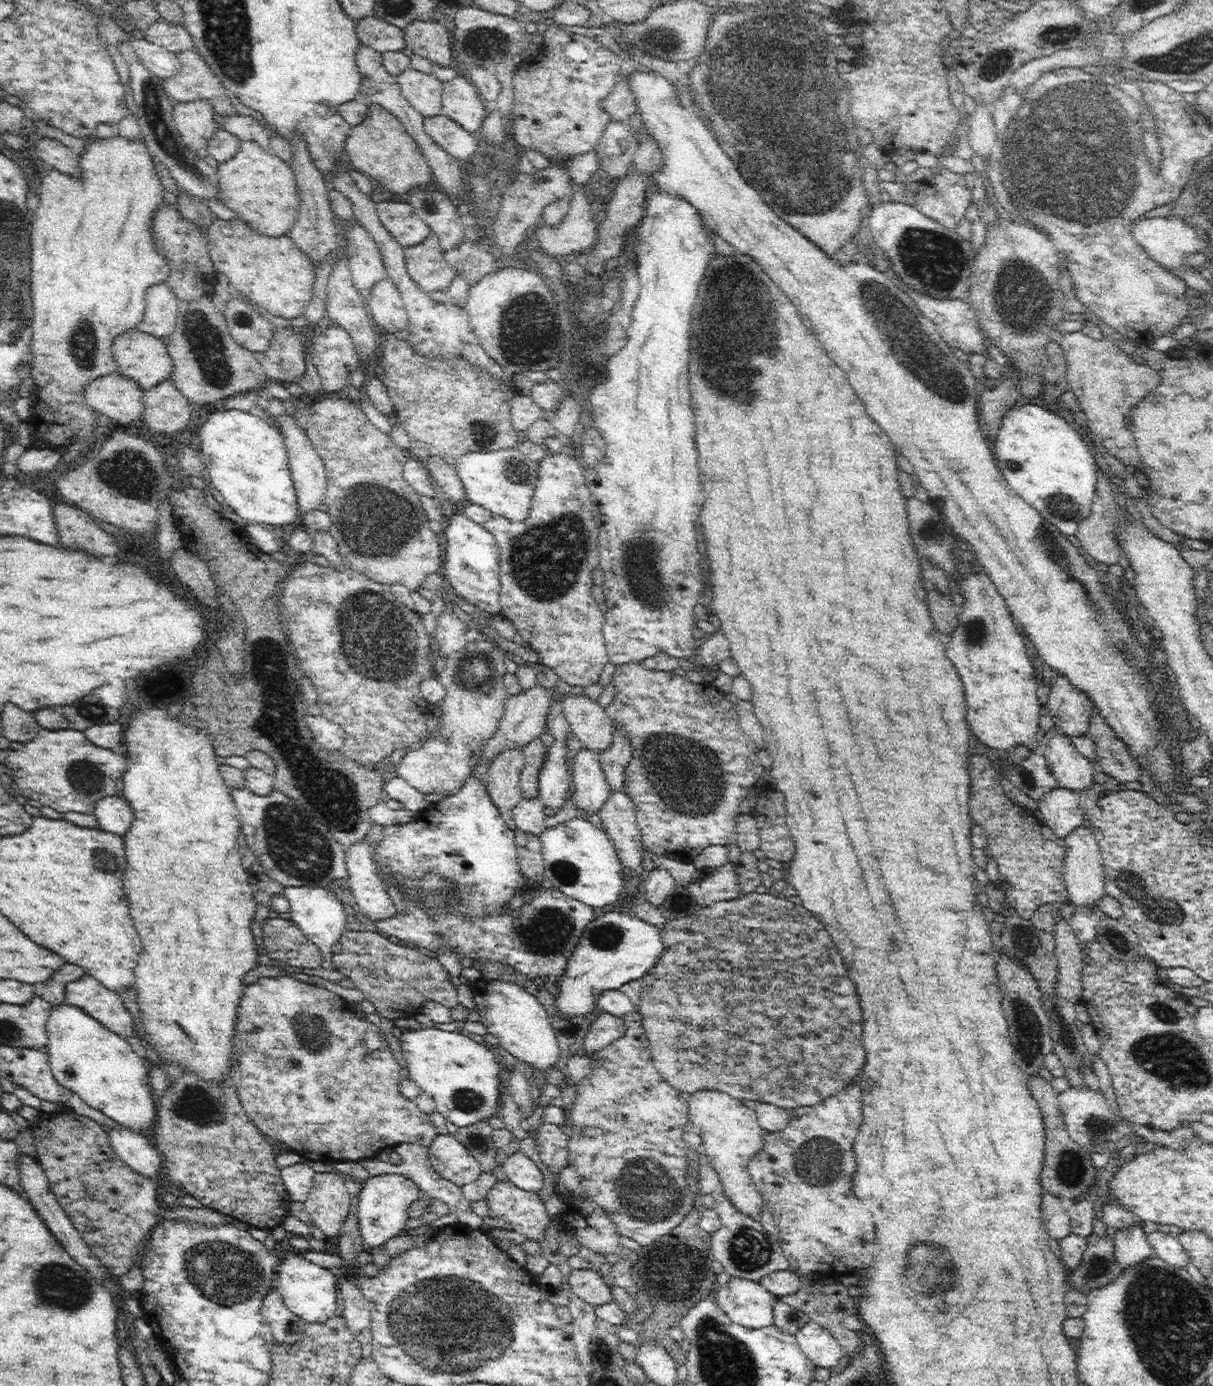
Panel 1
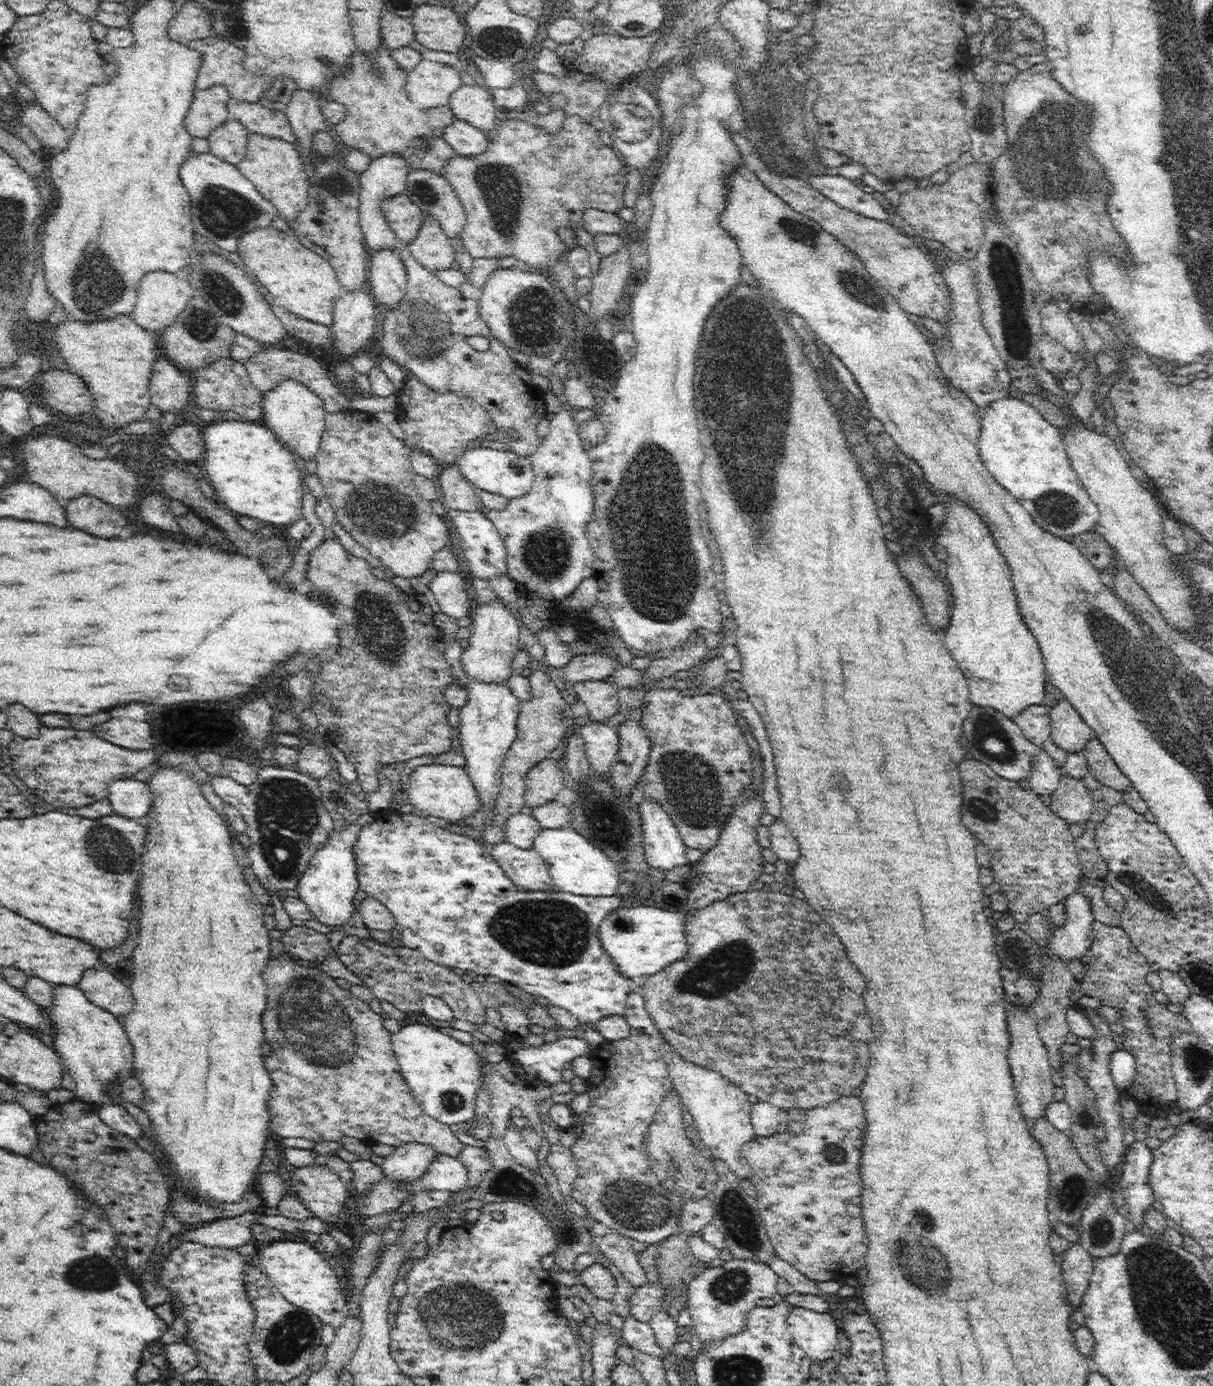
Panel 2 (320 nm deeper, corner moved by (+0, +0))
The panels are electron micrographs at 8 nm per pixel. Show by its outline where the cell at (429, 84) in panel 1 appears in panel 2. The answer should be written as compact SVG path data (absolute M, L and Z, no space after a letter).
M422 59L416 66L416 69L407 74L407 99L412 102L414 106L422 109L431 109L432 107L444 105L448 106L452 92L462 84L458 74L459 68L460 66L451 67Z

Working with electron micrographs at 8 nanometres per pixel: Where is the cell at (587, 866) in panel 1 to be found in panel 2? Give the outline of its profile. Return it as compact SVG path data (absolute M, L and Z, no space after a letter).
M564 826L543 828L533 842L543 861L547 865L553 880L553 890L566 891L584 897L614 897L620 884L620 872L617 860L602 850L596 842L586 838L577 827Z

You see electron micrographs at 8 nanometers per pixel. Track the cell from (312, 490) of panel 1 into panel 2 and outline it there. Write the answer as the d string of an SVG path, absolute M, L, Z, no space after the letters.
M292 380L282 382L278 388L267 392L263 402L266 427L278 436L290 452L297 454L304 462L309 462L321 447L322 430L325 424L324 401L312 393L308 387Z

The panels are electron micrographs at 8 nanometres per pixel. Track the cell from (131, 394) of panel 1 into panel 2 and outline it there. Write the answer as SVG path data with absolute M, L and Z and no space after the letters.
M51 368L41 372L40 394L47 398L55 410L63 411L73 418L94 412L96 400L82 376L70 369Z

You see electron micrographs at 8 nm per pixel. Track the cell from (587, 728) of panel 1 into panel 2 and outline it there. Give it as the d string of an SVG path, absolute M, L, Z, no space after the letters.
M604 681L578 682L574 690L589 716L590 723L607 725L608 720L618 713L619 703L617 690L613 690Z

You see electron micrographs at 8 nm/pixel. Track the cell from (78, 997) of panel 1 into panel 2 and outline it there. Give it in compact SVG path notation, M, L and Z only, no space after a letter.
M84 970L77 987L96 1006L122 1020L133 1011L131 990L108 970Z

